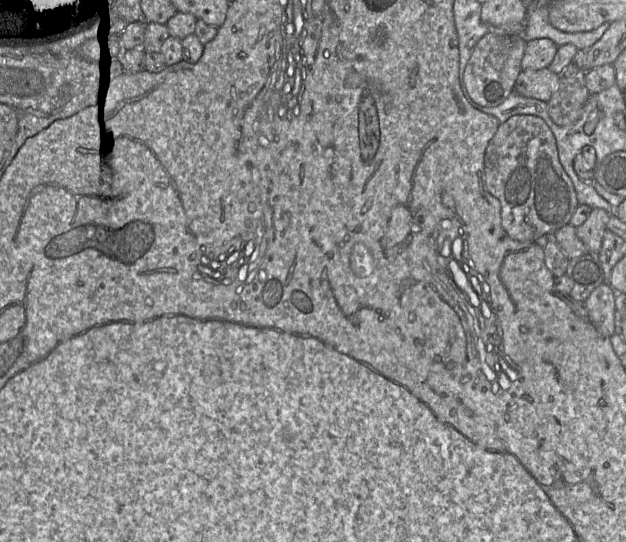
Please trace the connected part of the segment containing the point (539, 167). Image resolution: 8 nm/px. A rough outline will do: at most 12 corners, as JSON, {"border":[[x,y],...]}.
{"border":[[539,116],[500,123],[484,183],[535,242],[580,205]]}

